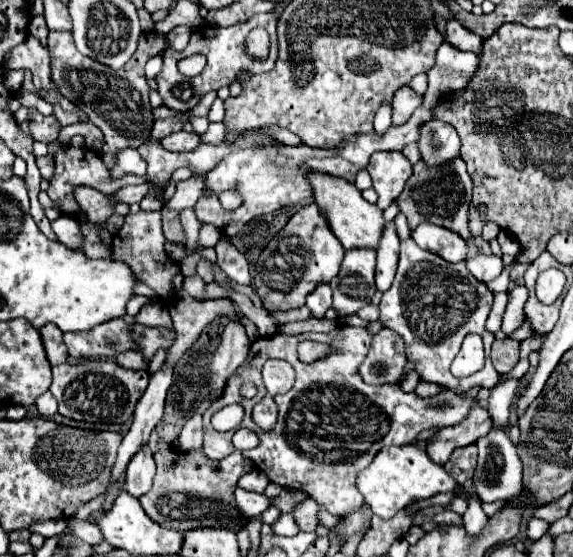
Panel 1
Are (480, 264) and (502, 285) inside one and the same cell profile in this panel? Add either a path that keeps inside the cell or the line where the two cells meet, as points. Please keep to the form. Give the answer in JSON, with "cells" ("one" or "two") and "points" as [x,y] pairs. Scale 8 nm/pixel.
{"cells":"two","points":[[486,284],[496,279],[496,277],[499,277],[500,273],[502,273],[502,270],[505,266]]}

